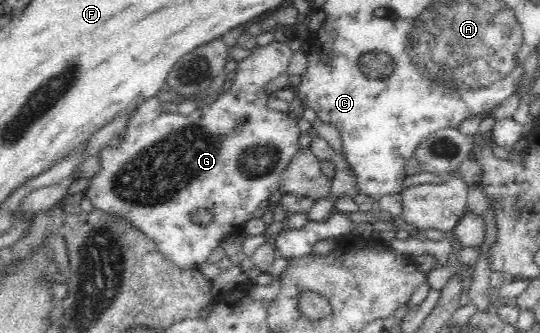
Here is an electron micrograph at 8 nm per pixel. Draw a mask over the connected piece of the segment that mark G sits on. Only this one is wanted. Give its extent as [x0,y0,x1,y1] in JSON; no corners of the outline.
[83,41,300,270]

